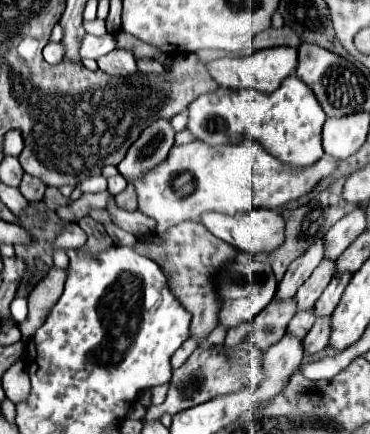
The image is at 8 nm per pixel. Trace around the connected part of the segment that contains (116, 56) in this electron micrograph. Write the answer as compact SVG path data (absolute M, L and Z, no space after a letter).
M114 49L98 59L98 67L110 75L132 75L136 73L136 59L126 49Z

